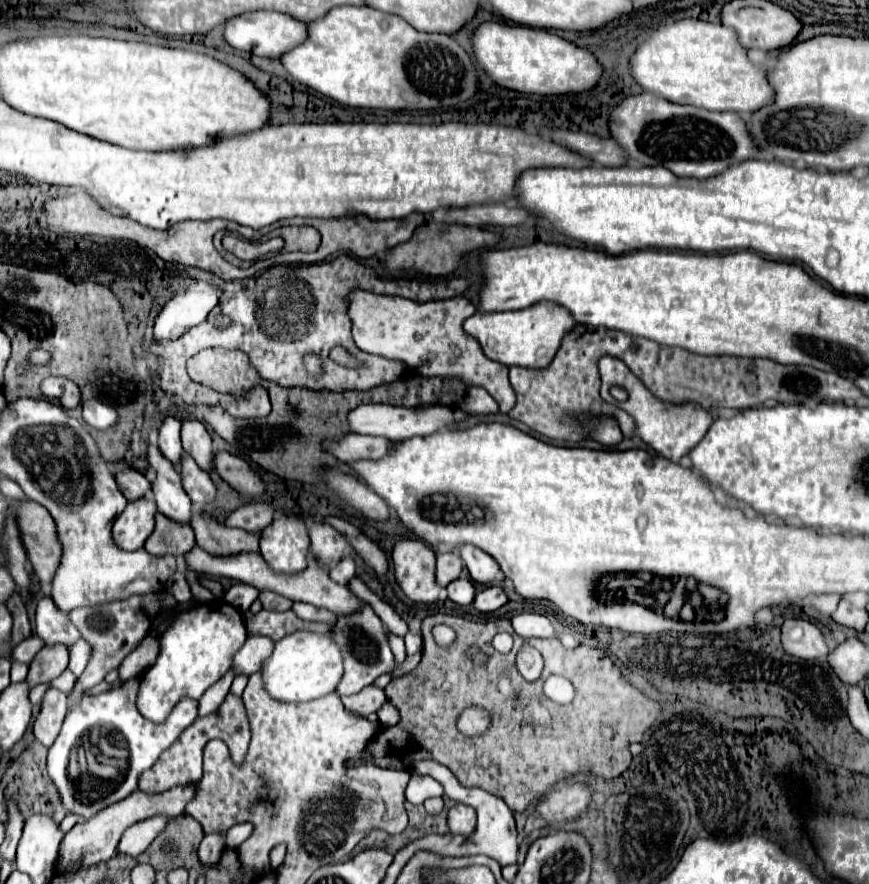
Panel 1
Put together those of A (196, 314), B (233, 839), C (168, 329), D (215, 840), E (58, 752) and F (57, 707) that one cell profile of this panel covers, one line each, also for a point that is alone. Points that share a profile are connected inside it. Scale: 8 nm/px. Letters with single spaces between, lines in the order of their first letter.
A C
B
D
E
F

